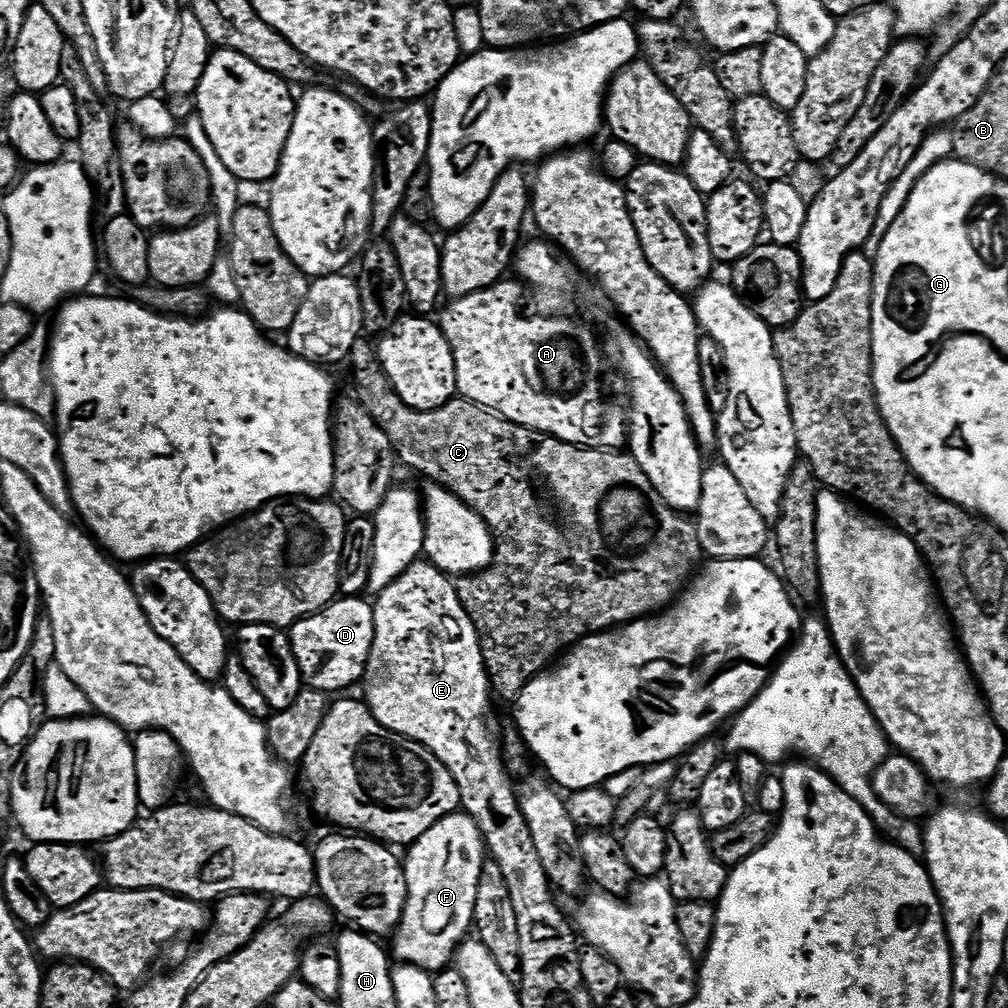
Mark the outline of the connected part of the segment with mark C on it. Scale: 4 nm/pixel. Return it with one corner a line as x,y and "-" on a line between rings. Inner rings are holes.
361,338
354,342
350,365
352,364
352,384
356,387
355,399
382,426
386,438
390,438
392,449
396,451
396,459
401,465
413,468
424,476
429,476
433,485
447,488
453,492
466,506
470,506
484,519
484,525
492,532
494,540
494,555
492,563
484,571
467,576
461,576
455,581
456,593
466,610
470,614
470,622
480,635
482,658
488,671
488,680
492,683
493,693
508,702
515,701
520,692
535,676
545,671
563,653
579,640
585,640
595,632
615,630
633,620
642,620
669,607
681,595
682,589
693,579
698,565
702,560
696,525
687,515
678,514
665,500
660,497
658,490
646,478
642,466
627,451
609,450
607,448
582,448
579,444
567,444
545,432
539,432
526,426
518,426
510,422
505,416
499,416
489,408
475,404
463,398
453,398
434,410
418,410
406,406
402,398
394,390
390,378
384,373
380,365
378,348
371,339

